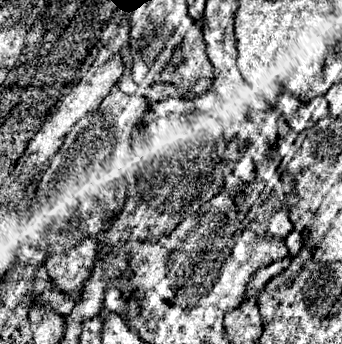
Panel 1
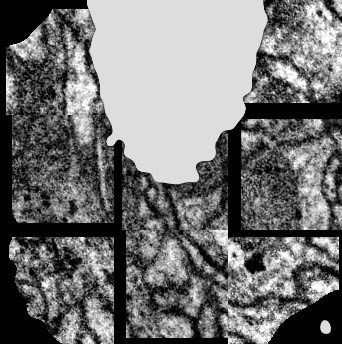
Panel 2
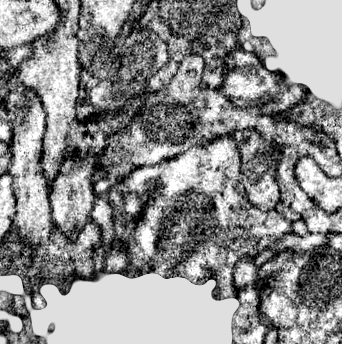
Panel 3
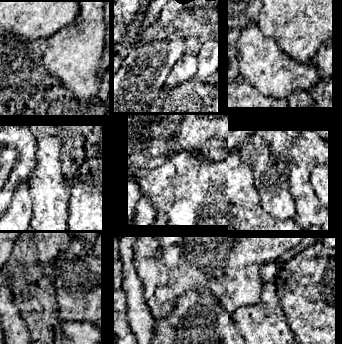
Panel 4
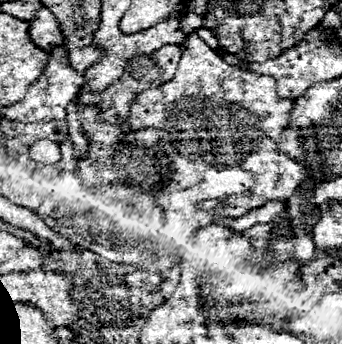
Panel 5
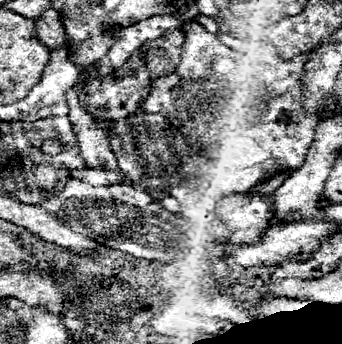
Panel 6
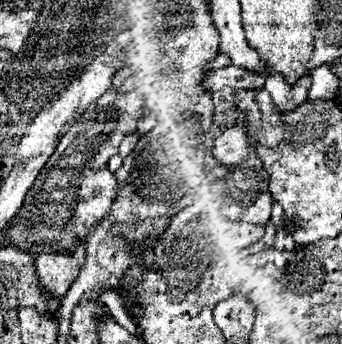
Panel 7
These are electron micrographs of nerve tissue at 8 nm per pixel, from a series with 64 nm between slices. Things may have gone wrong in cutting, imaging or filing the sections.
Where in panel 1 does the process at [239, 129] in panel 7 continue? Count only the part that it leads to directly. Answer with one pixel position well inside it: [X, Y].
[245, 171]

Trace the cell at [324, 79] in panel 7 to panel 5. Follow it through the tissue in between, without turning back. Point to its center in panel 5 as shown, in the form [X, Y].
[25, 8]

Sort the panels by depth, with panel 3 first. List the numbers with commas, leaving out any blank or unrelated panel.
3, 4, 5, 6, 2, 1, 7

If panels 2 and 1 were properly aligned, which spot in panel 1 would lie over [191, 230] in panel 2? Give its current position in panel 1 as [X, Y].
[114, 238]

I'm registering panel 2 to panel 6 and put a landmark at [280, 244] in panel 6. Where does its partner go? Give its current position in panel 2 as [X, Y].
[151, 297]

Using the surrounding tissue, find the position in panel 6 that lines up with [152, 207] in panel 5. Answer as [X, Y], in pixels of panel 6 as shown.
[162, 193]

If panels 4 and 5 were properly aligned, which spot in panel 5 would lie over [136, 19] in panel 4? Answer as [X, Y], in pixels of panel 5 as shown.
[27, 232]

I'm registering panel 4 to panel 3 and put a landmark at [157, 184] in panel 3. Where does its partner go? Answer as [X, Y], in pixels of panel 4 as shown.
[202, 168]

